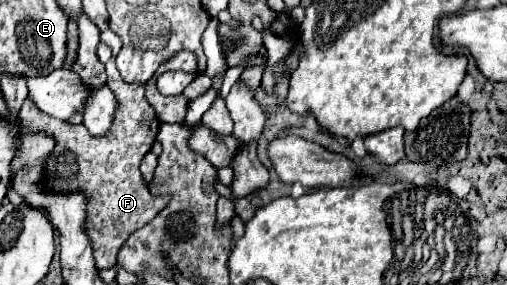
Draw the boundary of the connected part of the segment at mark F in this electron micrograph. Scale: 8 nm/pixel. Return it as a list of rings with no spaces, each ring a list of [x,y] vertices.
[[[107,28],[107,32],[101,32],[101,40],[113,52],[105,68],[107,68],[107,86],[113,90],[117,100],[113,124],[107,134],[91,136],[83,124],[71,126],[65,120],[55,120],[45,112],[41,112],[39,108],[35,108],[35,104],[31,104],[29,98],[21,106],[19,120],[23,134],[45,132],[51,138],[55,138],[55,148],[43,160],[43,168],[45,168],[43,176],[47,182],[43,188],[53,194],[55,192],[71,194],[75,190],[85,194],[87,198],[85,230],[91,236],[91,248],[97,268],[115,268],[117,252],[123,246],[123,242],[129,238],[131,232],[135,232],[135,228],[141,228],[143,224],[153,220],[159,210],[163,210],[167,196],[151,196],[147,182],[139,172],[139,164],[143,156],[149,152],[159,132],[159,120],[155,116],[155,110],[143,98],[143,86],[123,82],[115,66],[115,58],[121,50],[121,38]]]

